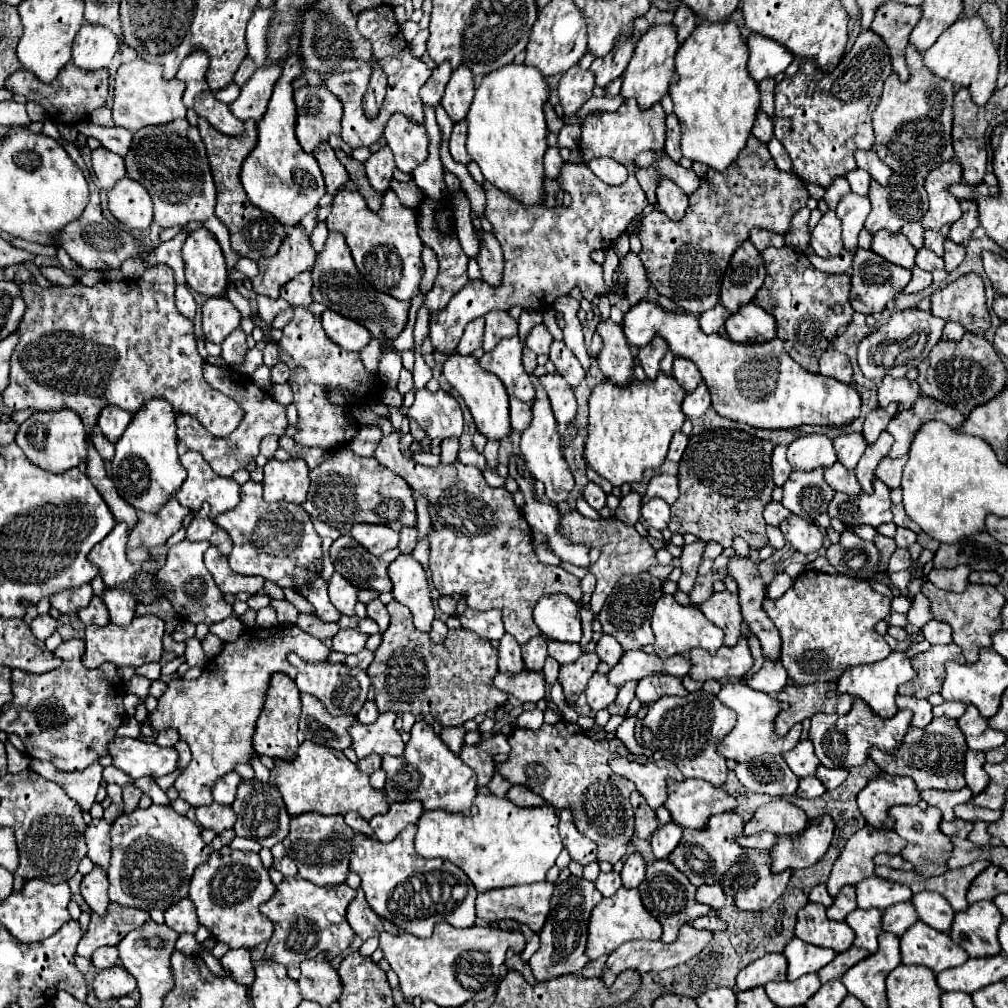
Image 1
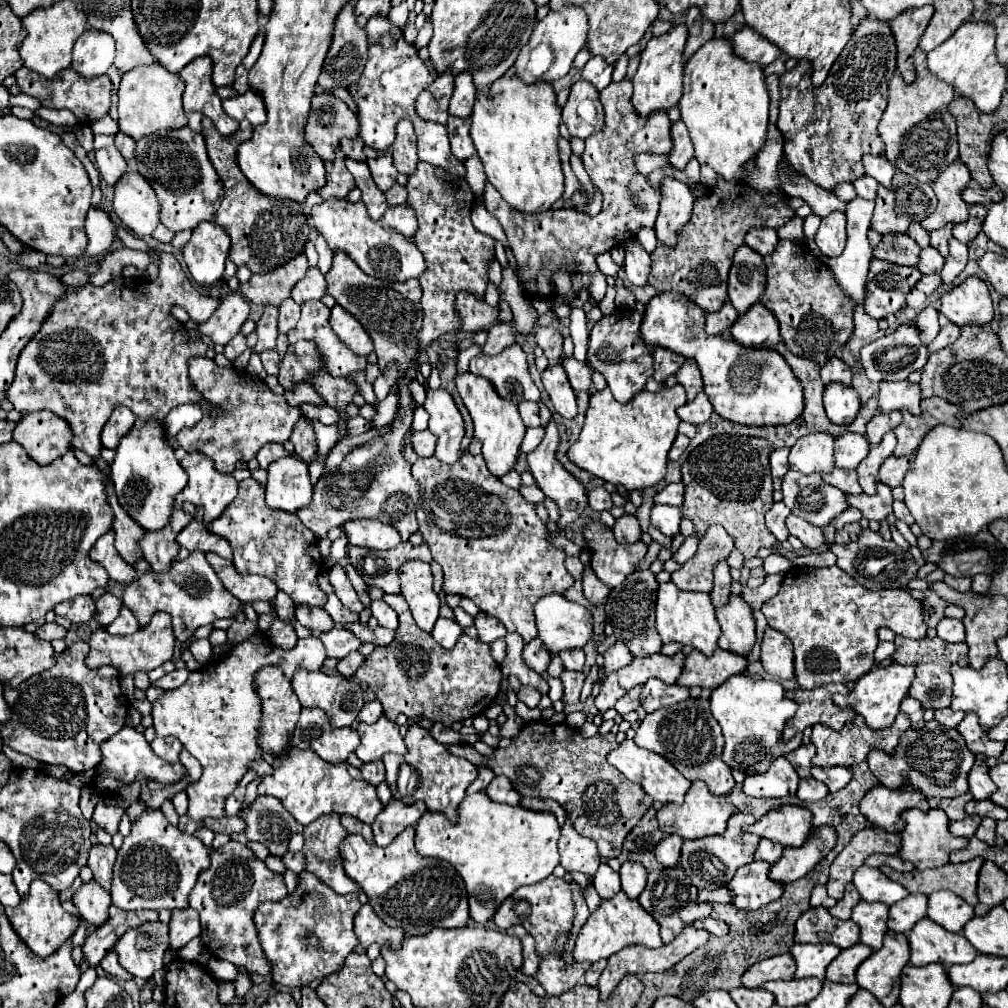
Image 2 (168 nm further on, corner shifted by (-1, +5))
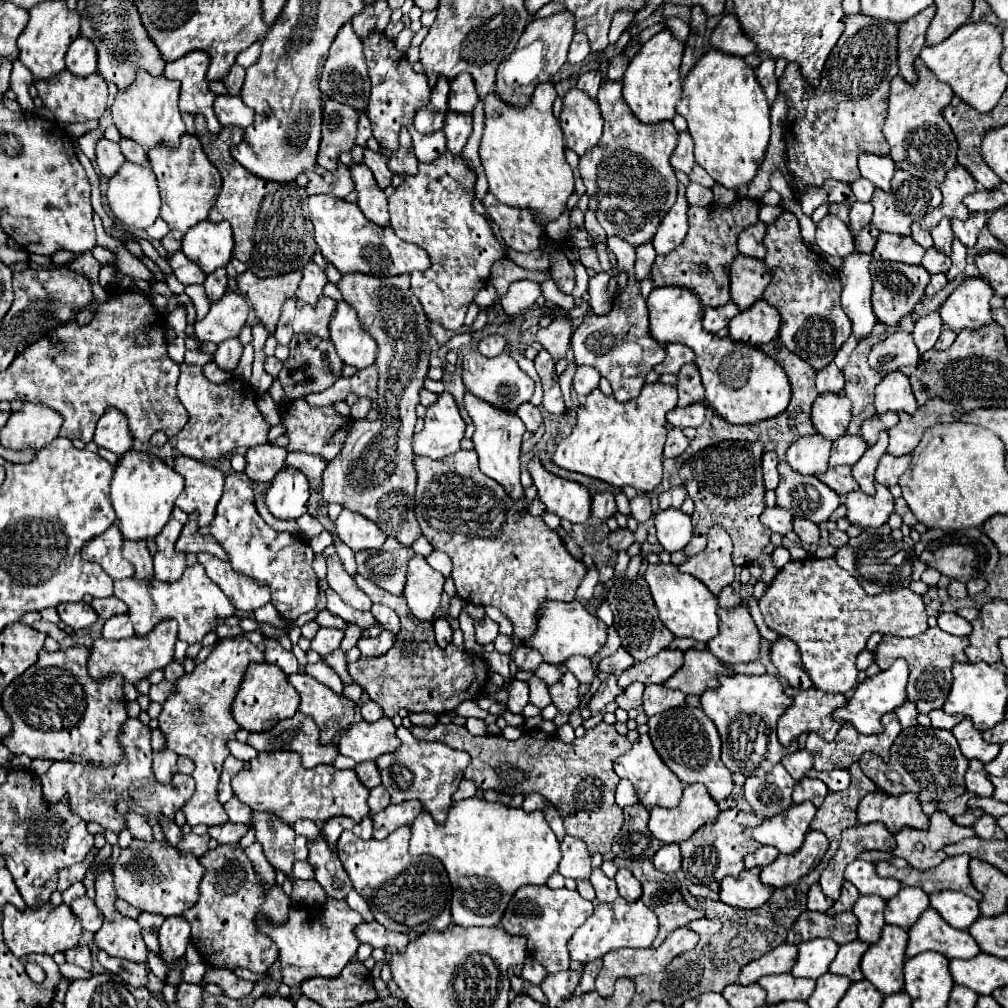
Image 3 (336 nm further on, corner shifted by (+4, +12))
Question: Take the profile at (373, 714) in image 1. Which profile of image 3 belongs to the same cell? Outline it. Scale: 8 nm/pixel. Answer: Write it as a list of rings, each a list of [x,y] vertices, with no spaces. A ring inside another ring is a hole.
[[[367,701],[367,703],[363,703],[363,707],[361,707],[361,717],[363,717],[363,721],[377,721],[377,719],[381,719],[383,717],[383,709],[377,705],[377,703],[373,703],[373,701]]]

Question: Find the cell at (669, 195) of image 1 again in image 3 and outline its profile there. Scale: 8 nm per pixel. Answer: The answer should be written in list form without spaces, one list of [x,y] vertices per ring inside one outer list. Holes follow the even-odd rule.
[[[679,183],[677,203],[661,221],[657,235],[653,237],[653,247],[659,255],[669,255],[685,237],[687,237],[687,209],[689,203],[685,199],[685,185]]]

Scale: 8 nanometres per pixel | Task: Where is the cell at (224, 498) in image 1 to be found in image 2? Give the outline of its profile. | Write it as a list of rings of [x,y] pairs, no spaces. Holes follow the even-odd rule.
[[[198,452],[186,454],[180,464],[188,474],[188,484],[180,492],[178,500],[188,500],[196,506],[202,506],[204,522],[212,522],[236,498],[238,482],[232,474],[220,474],[214,468],[214,460]]]

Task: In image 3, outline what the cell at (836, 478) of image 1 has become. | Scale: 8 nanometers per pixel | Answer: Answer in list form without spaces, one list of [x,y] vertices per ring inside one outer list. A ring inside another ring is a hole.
[[[831,467],[829,471],[817,475],[817,479],[823,481],[827,487],[831,487],[839,497],[857,489],[855,479],[851,477],[851,467]]]

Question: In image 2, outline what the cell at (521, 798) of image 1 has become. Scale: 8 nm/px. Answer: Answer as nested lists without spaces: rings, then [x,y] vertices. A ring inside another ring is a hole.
[[[522,798],[520,804],[524,808],[530,808],[530,810],[546,810],[546,812],[552,812],[558,818],[558,824],[562,824],[564,818],[566,818],[566,810],[556,800],[550,800],[550,798]]]

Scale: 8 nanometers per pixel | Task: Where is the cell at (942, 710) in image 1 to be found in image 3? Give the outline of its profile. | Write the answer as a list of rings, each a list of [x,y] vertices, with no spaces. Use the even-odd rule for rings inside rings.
[[[943,709],[931,711],[929,717],[931,717],[931,721],[933,721],[933,727],[937,727],[937,729],[947,729],[947,731],[951,731],[959,721],[963,721],[963,715],[947,715]]]

